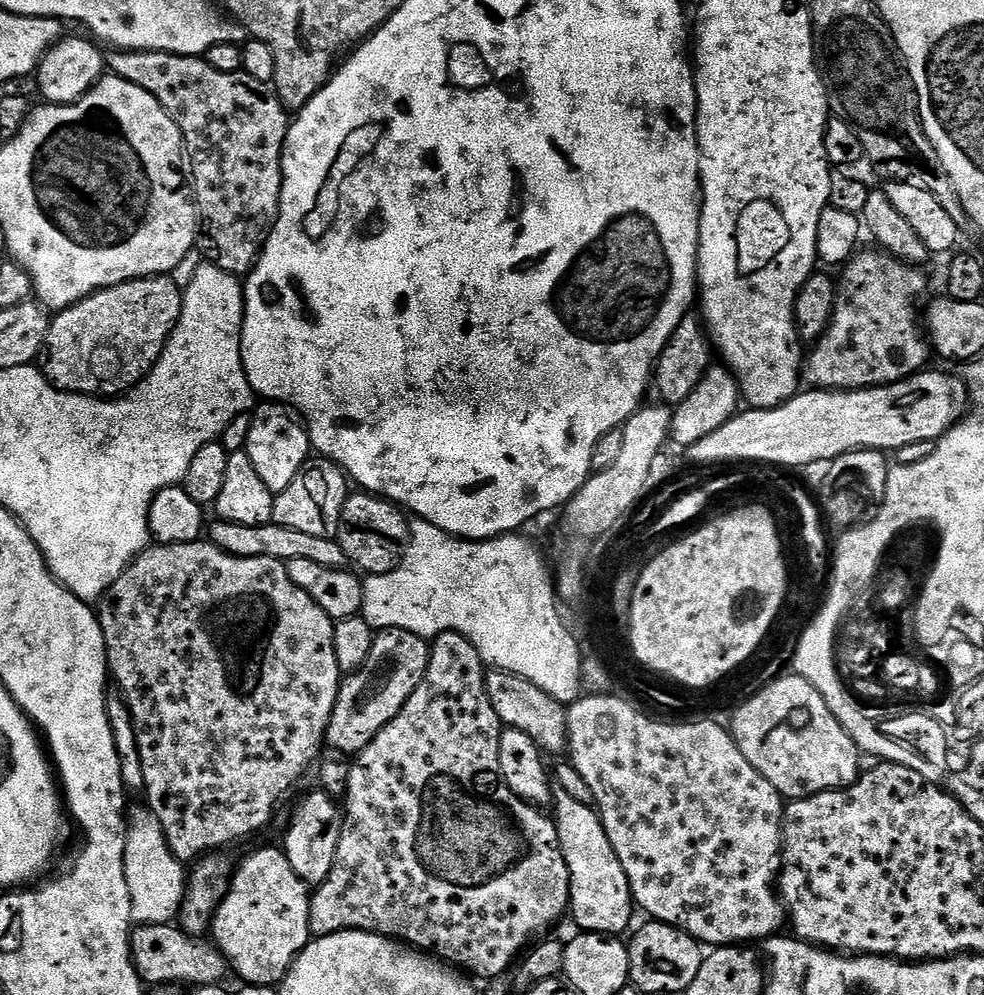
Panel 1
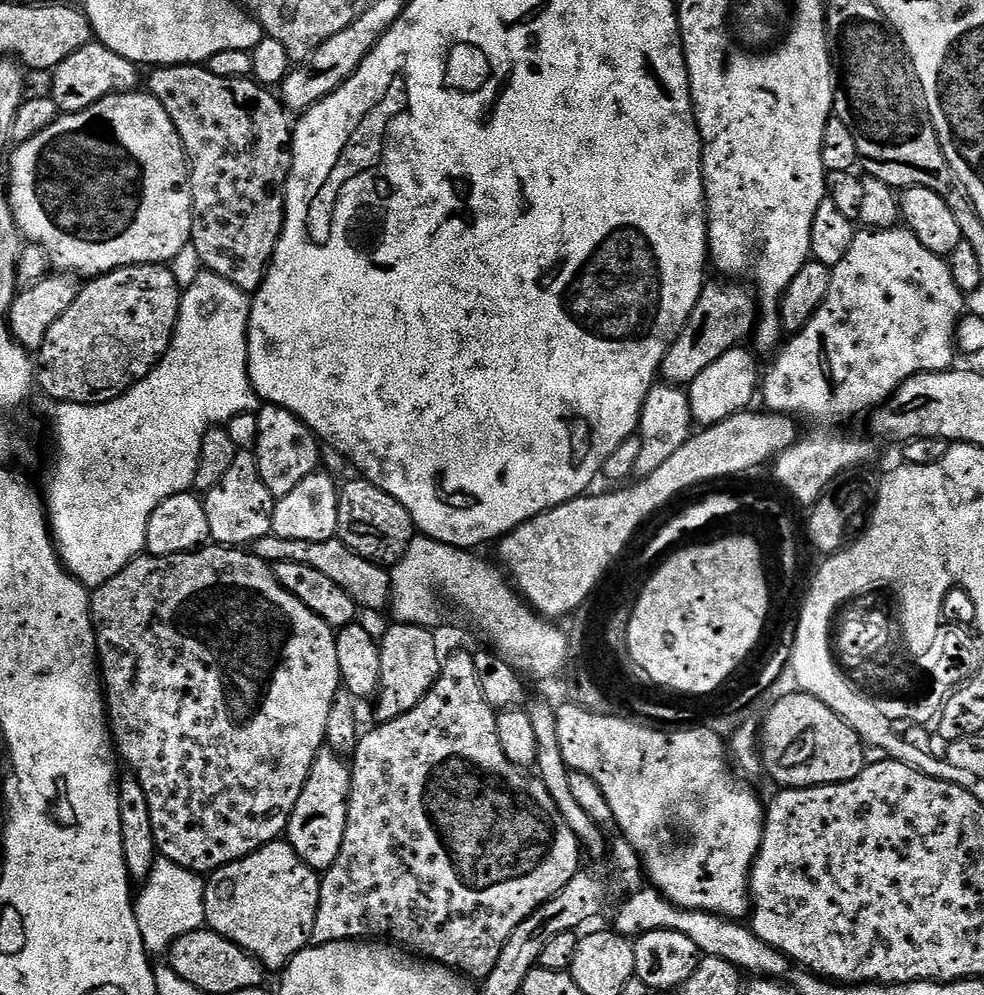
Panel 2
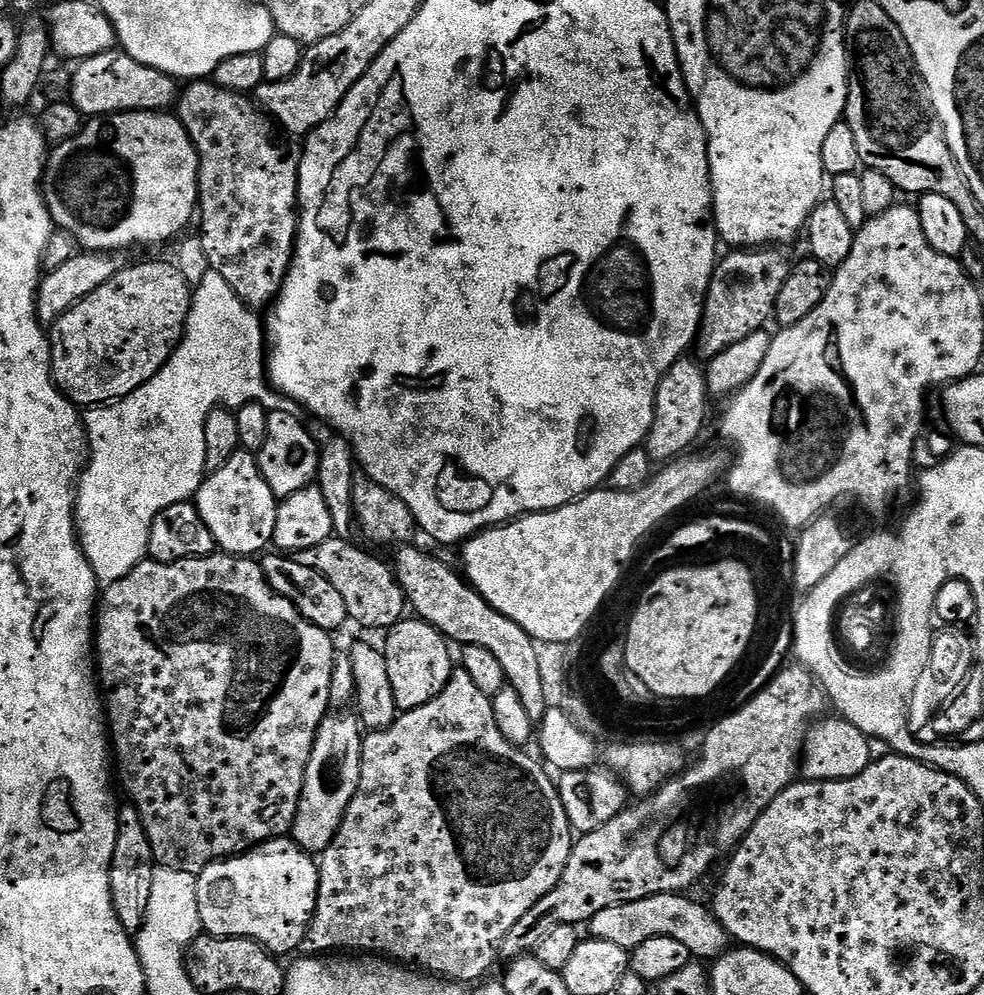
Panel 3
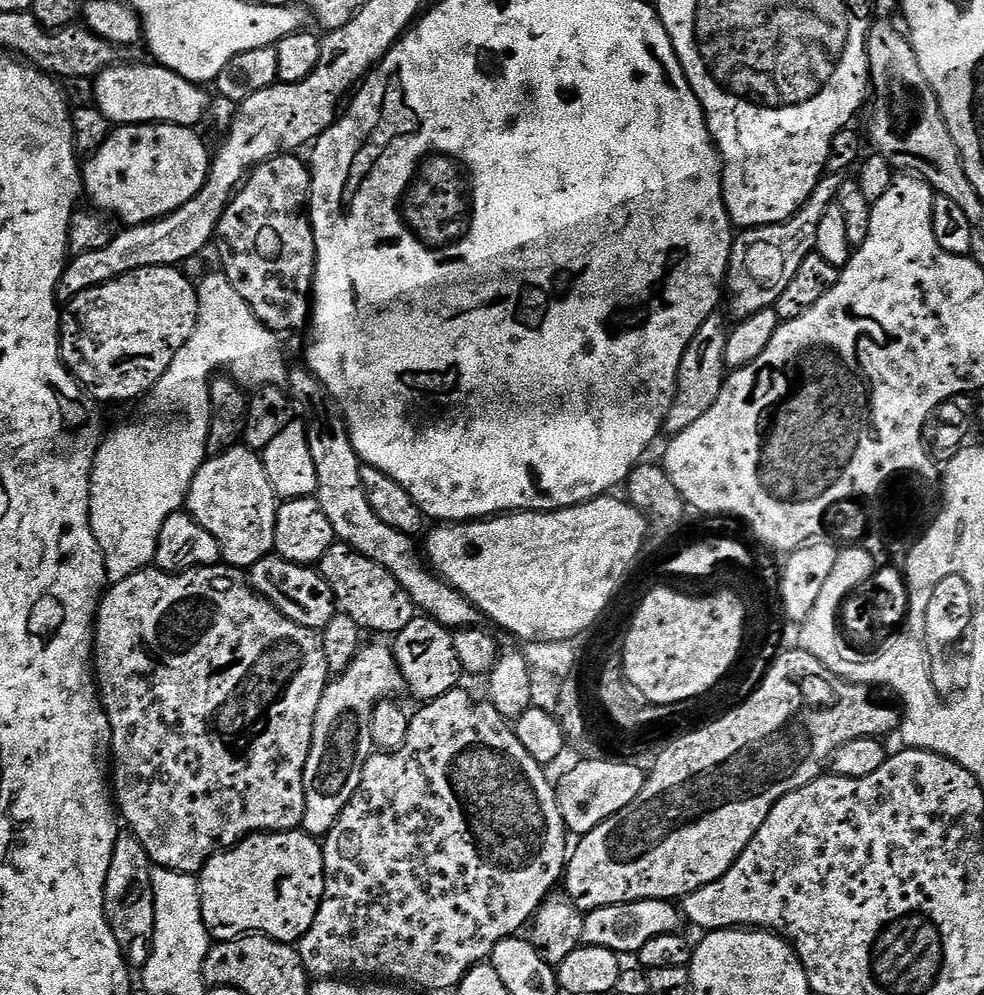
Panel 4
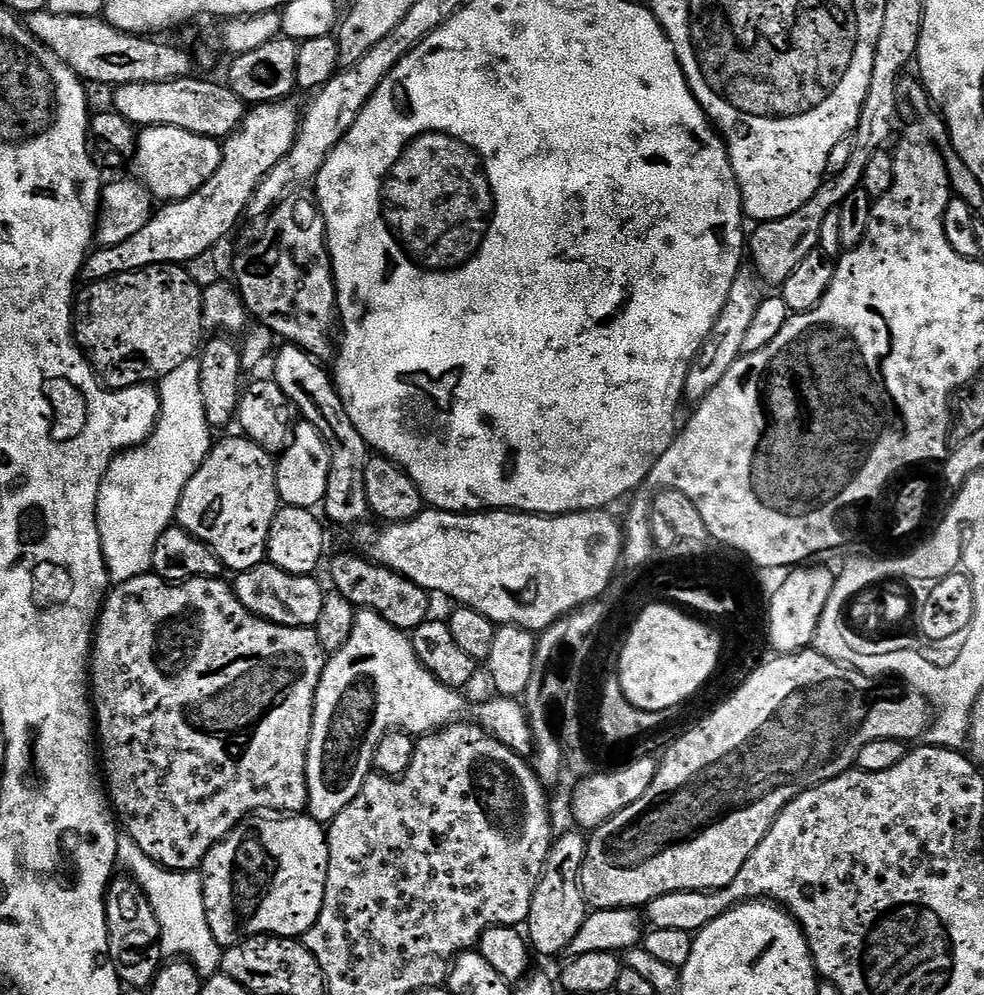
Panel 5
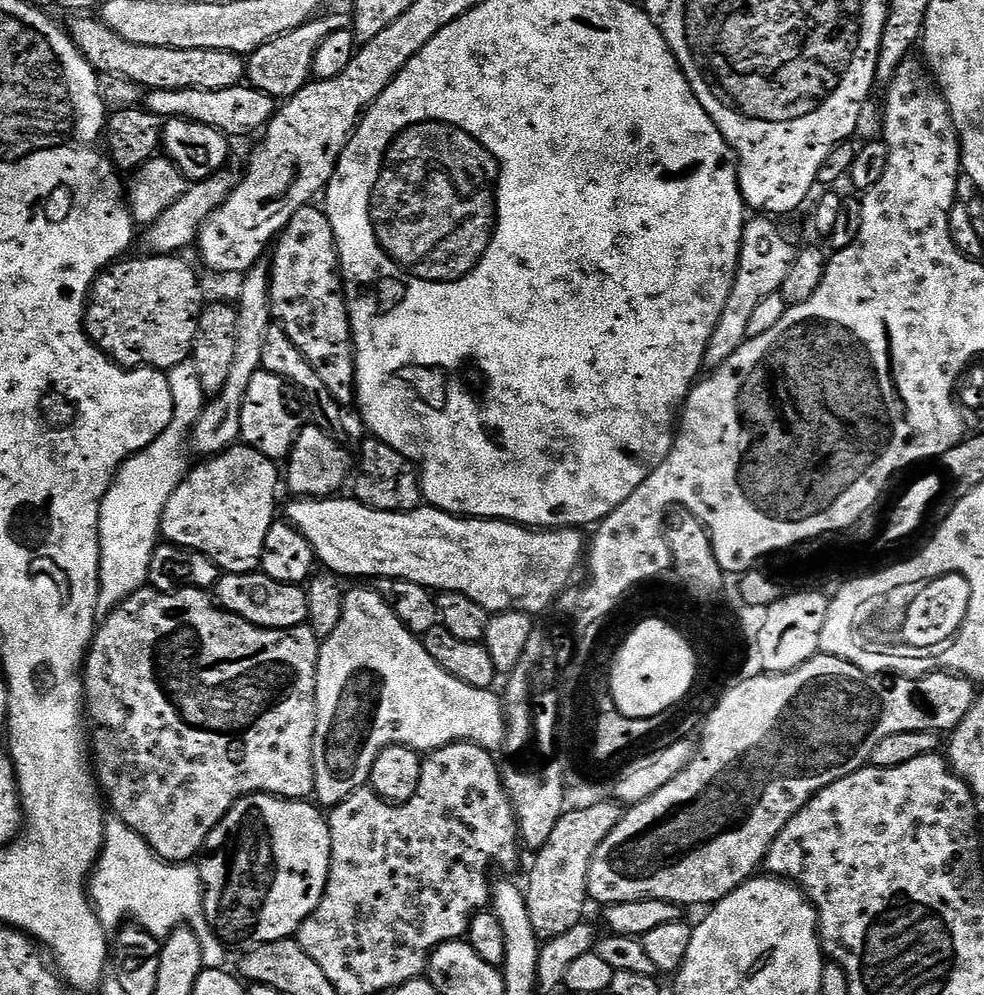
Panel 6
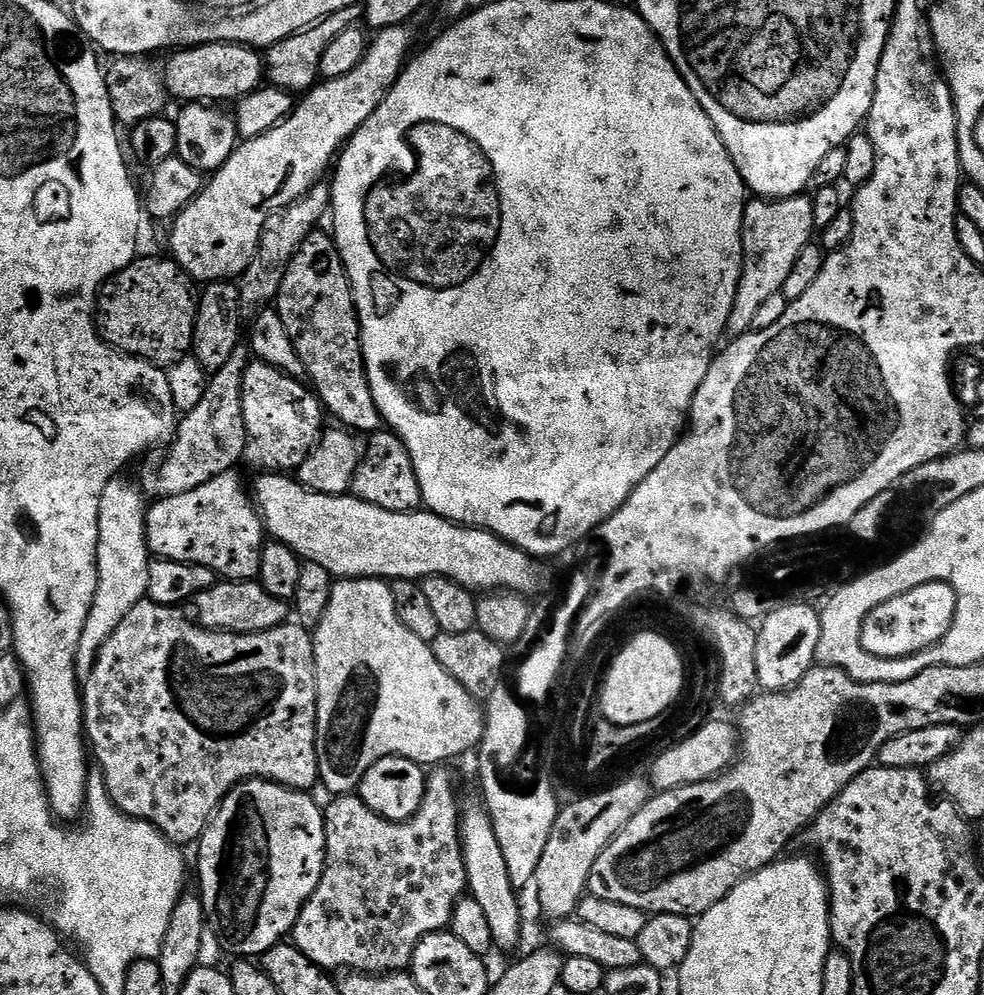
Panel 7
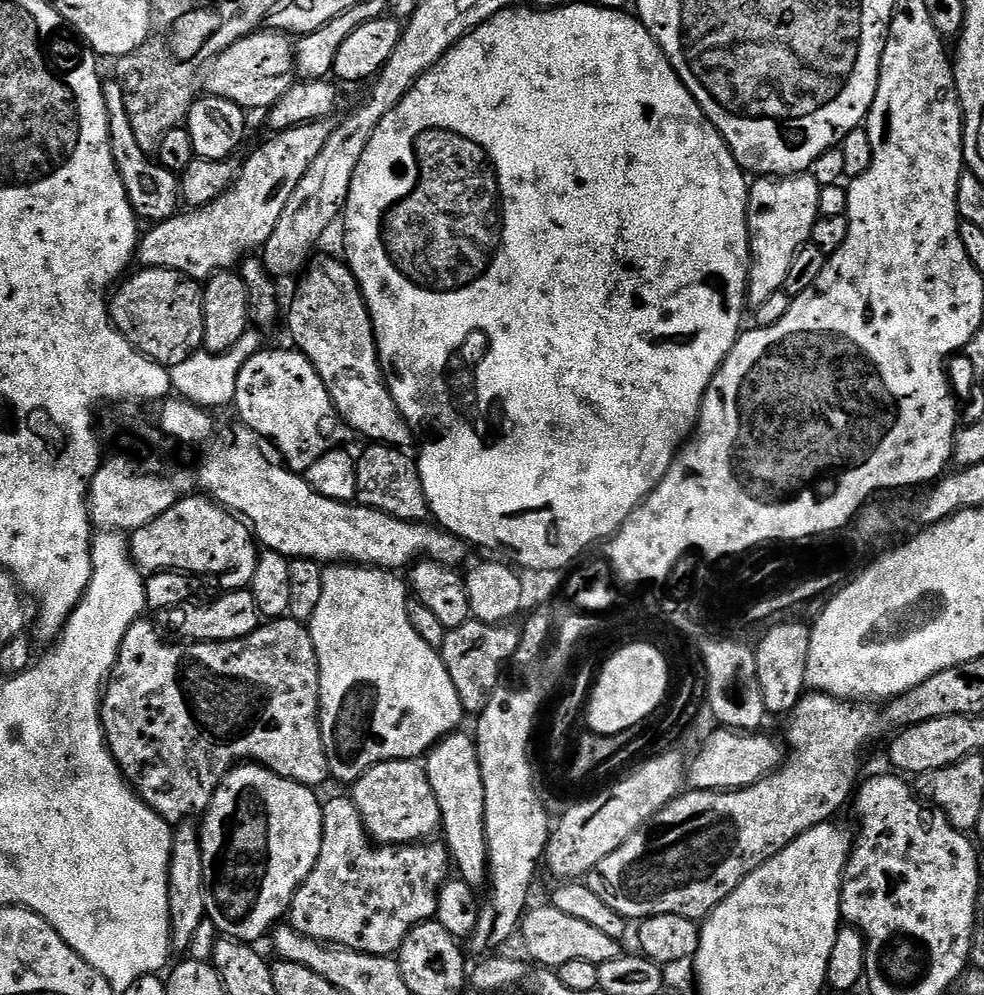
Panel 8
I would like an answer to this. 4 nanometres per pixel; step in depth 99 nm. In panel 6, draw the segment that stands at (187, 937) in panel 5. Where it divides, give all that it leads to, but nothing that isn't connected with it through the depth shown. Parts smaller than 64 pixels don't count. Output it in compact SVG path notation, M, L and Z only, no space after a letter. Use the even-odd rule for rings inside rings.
M115 818L109 819L104 825L104 849L100 852L100 859L97 860L96 867L93 868L90 877L90 899L92 901L93 908L96 909L96 917L99 918L101 924L103 924L105 929L108 930L119 929L121 925L127 921L124 920L127 916L132 916L131 923L133 925L145 928L145 930L148 931L155 940L159 940L161 942L163 942L164 939L166 939L166 937L175 930L175 928L179 928L181 925L200 930L208 928L208 919L204 917L204 887L200 881L199 867L192 862L186 864L168 864L166 861L161 860L160 857L154 854L154 850L146 843L146 841L143 840L142 837L138 834L134 834L134 830L130 830L130 826L126 826L121 822L121 820L117 820Z

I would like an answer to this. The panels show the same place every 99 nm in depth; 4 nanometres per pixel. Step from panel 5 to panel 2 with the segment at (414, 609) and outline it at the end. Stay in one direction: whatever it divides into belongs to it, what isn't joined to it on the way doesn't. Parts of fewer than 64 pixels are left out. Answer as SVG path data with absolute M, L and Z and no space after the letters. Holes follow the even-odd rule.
M263 536L250 545L252 555L265 560L270 565L278 565L282 562L302 562L302 566L314 566L326 578L342 586L354 602L361 609L369 608L372 612L380 612L389 607L392 598L392 578L389 569L382 564L375 564L362 554L354 554L350 546L346 546L339 538L333 538L326 542L300 542L294 538L278 538L277 536Z

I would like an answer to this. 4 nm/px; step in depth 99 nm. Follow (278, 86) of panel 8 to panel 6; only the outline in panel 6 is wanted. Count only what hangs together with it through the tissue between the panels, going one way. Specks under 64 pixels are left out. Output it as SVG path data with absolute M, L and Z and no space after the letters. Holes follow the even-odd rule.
M88 14L80 20L70 35L74 46L86 58L86 62L100 76L117 76L140 85L144 90L226 90L246 80L245 57L226 50L174 50L166 46L138 46L126 42L114 30L110 30L99 18Z

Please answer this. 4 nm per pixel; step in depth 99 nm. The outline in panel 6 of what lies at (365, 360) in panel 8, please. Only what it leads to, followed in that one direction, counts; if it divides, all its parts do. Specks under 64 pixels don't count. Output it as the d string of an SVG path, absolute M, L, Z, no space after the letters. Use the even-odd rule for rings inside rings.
M316 206L299 208L276 237L271 252L270 302L273 321L282 330L286 330L286 338L290 338L290 342L294 342L298 350L302 350L306 362L310 362L310 366L318 370L318 378L322 378L332 397L342 406L351 405L356 398L356 348L352 345L352 323L348 317L348 301L344 299L340 255L336 249L334 230L328 221L328 213Z

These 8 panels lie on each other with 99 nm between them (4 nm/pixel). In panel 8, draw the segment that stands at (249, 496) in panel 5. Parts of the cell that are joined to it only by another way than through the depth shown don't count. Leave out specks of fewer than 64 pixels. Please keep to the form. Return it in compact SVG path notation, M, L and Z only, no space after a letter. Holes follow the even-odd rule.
M189 494L154 522L130 536L132 563L141 573L186 572L200 576L224 576L225 585L248 588L254 578L258 541L249 525L207 495Z

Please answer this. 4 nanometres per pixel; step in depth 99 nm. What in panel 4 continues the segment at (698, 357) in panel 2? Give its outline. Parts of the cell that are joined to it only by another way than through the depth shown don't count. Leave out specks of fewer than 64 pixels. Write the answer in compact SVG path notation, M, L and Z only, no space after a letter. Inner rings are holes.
M840 174L825 175L807 202L789 220L761 228L745 228L733 239L726 292L727 295L736 296L732 304L736 307L738 317L754 316L762 310L776 307L786 285L794 279L794 274L798 274L802 258L815 252L818 225L822 223L826 210L830 210L830 206L836 202L836 195L844 181L845 177Z

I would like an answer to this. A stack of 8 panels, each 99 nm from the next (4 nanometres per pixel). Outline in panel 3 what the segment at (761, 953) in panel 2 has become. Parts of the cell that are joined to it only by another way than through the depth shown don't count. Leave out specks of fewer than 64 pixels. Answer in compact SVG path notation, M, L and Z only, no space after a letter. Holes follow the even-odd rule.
M667 892L661 896L647 896L638 902L626 902L618 906L610 906L606 910L598 910L590 922L591 935L602 942L614 942L614 946L634 949L642 946L642 942L655 936L674 938L682 942L692 951L693 957L700 962L715 961L717 956L723 956L730 948L730 937L718 922L711 907L695 904L684 894Z

